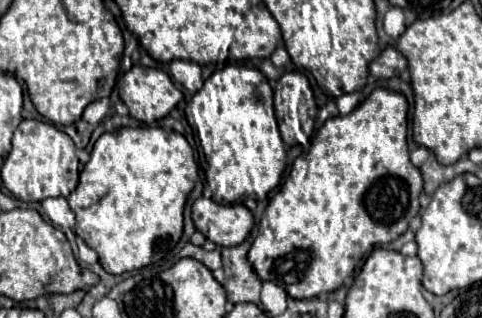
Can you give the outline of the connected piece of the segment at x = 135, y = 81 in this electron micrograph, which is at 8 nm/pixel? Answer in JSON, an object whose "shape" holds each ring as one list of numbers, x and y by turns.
{"shape":[[133,65,119,81,119,97,129,107,129,115,141,123,155,123,183,99,183,93,173,85,161,69]]}

